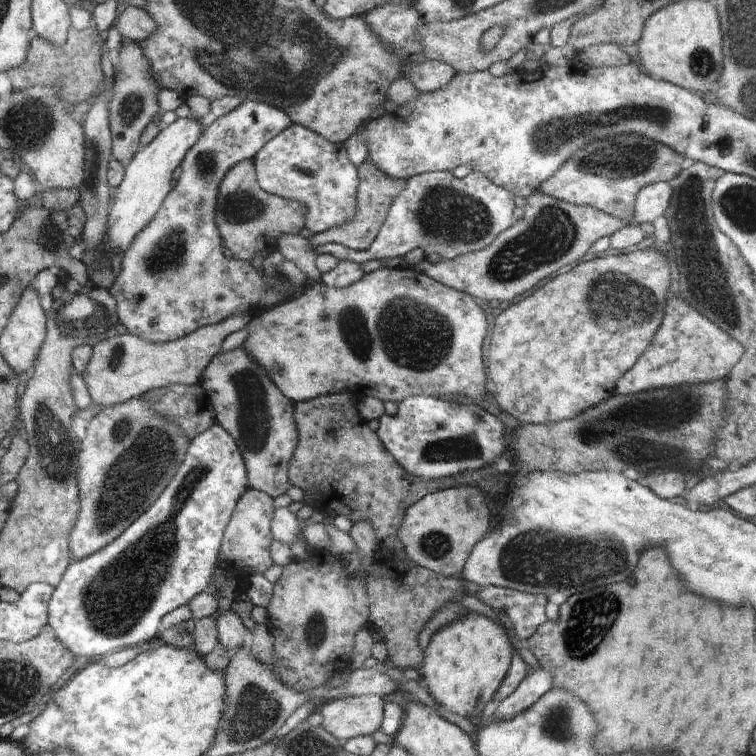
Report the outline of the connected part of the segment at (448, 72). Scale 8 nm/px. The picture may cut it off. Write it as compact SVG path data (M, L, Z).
M428 59L411 67L406 76L420 92L430 93L446 86L455 75L455 70L447 62Z

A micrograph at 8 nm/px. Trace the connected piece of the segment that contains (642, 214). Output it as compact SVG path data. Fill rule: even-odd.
M668 181L652 183L639 190L634 203L633 224L652 225L656 218L664 216L668 208L672 189Z

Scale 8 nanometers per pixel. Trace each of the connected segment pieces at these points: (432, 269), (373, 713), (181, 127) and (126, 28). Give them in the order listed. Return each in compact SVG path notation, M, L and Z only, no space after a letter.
M540 191L530 193L524 204L524 215L513 225L503 230L485 249L468 253L452 260L440 259L430 263L424 258L420 263L410 266L404 256L382 259L385 267L406 267L420 271L426 276L468 293L481 303L489 300L508 302L526 290L534 288L544 278L552 276L560 268L578 262L592 244L602 236L610 236L624 226L619 218L588 205L575 205L545 195Z
M354 695L324 704L321 726L340 744L348 739L371 735L381 728L386 700L376 695Z
M180 118L169 126L162 126L158 135L146 146L134 153L127 167L123 181L117 186L111 199L111 209L107 220L107 237L110 252L110 264L114 250L124 252L131 240L155 217L170 192L172 172L180 166L183 156L201 136L204 126L192 118Z
M128 5L117 16L117 29L128 41L141 43L155 33L155 20L144 9L134 5Z

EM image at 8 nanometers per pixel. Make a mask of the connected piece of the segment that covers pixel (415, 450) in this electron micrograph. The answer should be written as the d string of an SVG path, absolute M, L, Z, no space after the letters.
M424 394L412 395L398 403L395 415L382 415L380 425L375 431L382 441L386 452L411 475L423 481L444 481L464 475L469 471L478 471L483 467L496 464L507 447L503 443L502 422L480 407L480 402L444 400L442 397L429 397Z

